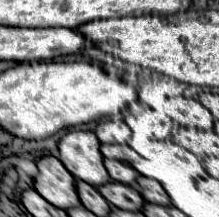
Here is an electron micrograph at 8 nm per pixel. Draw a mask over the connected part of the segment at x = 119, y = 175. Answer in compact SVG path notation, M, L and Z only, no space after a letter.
M108 158L104 160L104 166L106 166L106 170L108 170L108 174L110 174L112 180L116 180L120 184L126 184L126 186L134 186L136 184L138 172L132 166L122 164L120 160L108 160Z

